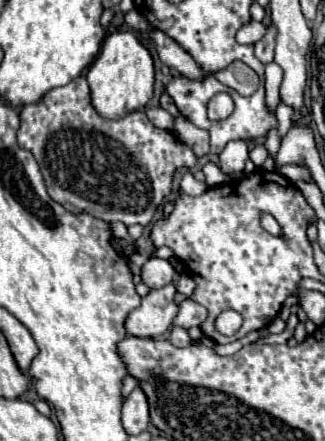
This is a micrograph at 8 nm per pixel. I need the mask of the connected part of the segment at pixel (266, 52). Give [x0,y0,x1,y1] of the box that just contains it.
[255,25,277,65]

